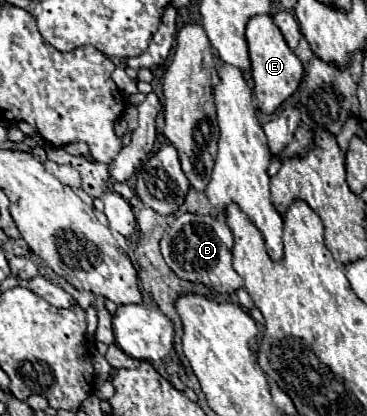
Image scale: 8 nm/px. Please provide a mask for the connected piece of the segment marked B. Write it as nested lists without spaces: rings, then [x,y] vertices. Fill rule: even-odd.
[[[180,214],[160,240],[164,260],[176,276],[188,282],[204,284],[220,294],[232,294],[244,286],[242,278],[232,268],[232,246],[234,236],[228,224],[224,220],[214,220],[200,214]]]

